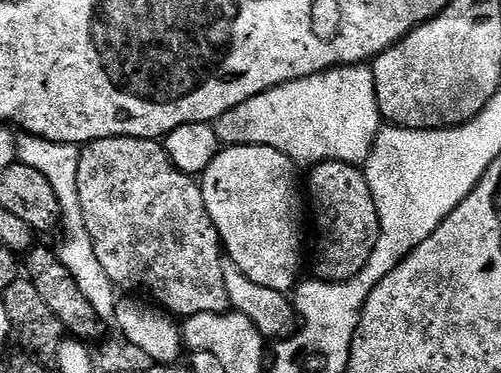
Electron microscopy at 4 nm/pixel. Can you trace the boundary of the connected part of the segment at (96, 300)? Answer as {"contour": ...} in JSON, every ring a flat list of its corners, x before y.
{"contour":[[22,133,16,137,16,150,18,163,31,166,33,170,40,171,45,175,49,181,49,186,52,187,53,192,57,195,57,202,60,210,60,227,63,232,64,239,59,248,57,247,57,255,59,261,65,266,75,280,80,281,80,288,82,292,91,300,91,303,99,306,101,302,108,300,112,294,115,294,115,287,105,270,101,267,101,262,97,259,96,250,93,249,93,242,89,236,88,227,85,226,84,211,81,210,80,199,77,193,77,166,80,164,80,149,73,144,53,143,47,139,42,139,40,136,31,136,27,133]]}

